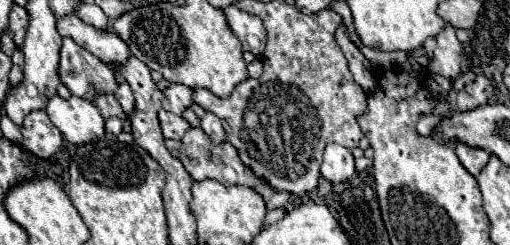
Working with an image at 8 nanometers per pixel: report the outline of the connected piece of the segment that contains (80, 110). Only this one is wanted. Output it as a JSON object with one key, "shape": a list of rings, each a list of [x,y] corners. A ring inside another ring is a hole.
{"shape":[[[53,96],[45,110],[65,140],[75,146],[89,144],[105,136],[105,118],[99,114],[95,104],[87,100],[79,100],[77,96],[63,100],[61,96]]]}

